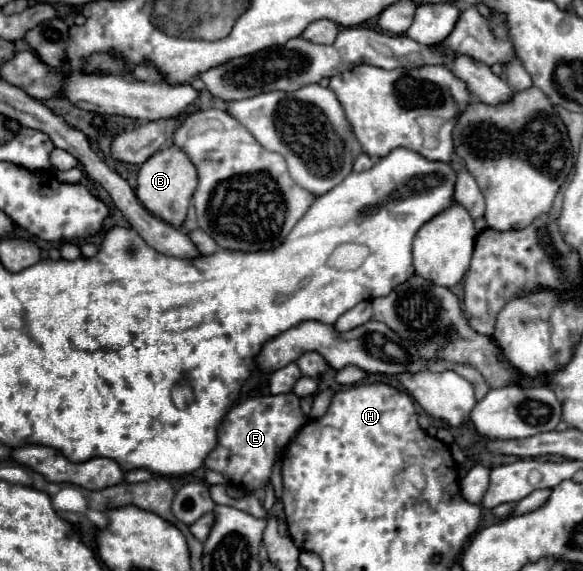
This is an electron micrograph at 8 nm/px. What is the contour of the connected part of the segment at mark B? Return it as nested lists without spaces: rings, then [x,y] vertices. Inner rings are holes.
[[[167,147],[157,151],[151,159],[147,159],[137,173],[137,199],[159,219],[173,227],[181,227],[187,215],[187,207],[191,203],[193,191],[197,187],[197,171],[181,149]]]

